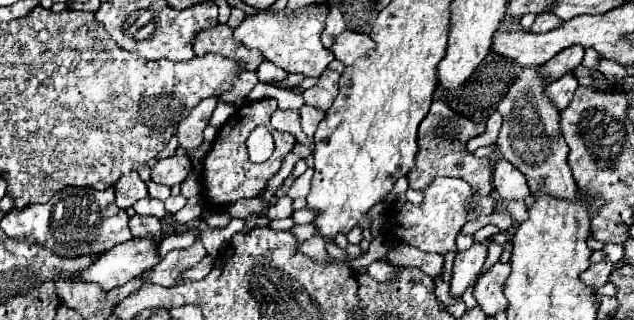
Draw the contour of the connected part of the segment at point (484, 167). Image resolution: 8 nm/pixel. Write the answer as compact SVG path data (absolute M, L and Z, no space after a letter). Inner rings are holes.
M432 101L428 115L422 119L418 127L418 155L416 165L408 173L410 189L426 189L436 177L460 177L468 181L478 195L490 195L492 191L492 165L488 157L476 157L474 153L466 151L466 143L472 137L478 137L486 131L486 123L472 121L460 113L456 113L446 101Z

